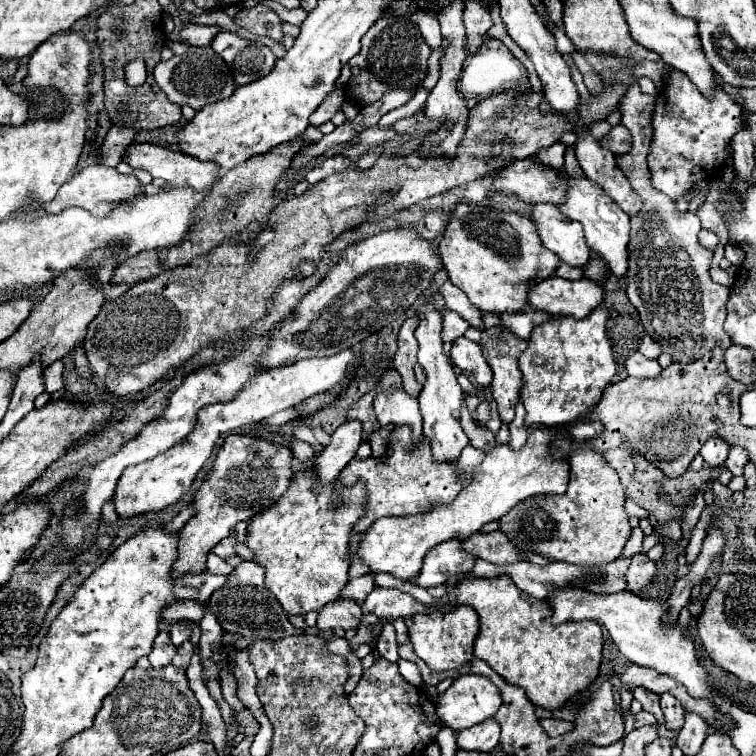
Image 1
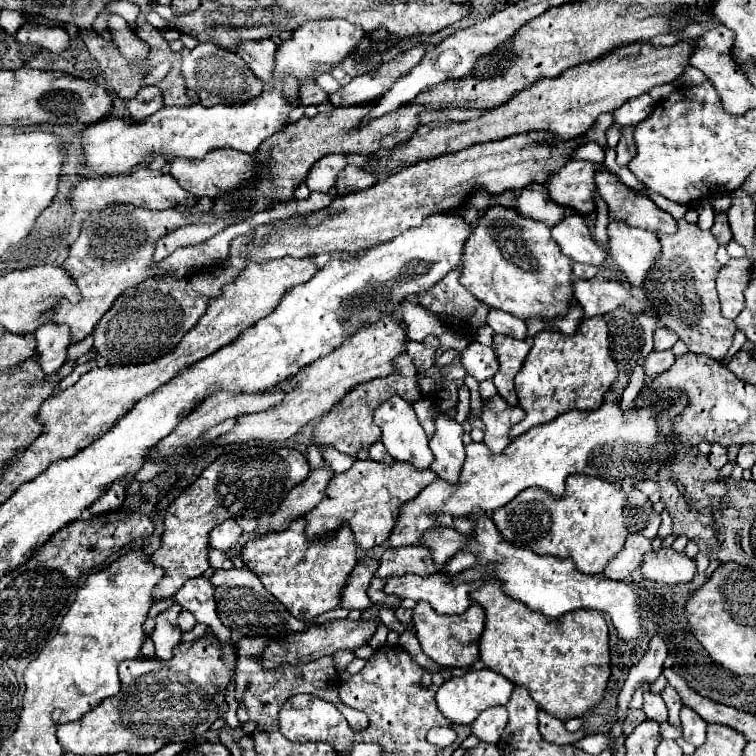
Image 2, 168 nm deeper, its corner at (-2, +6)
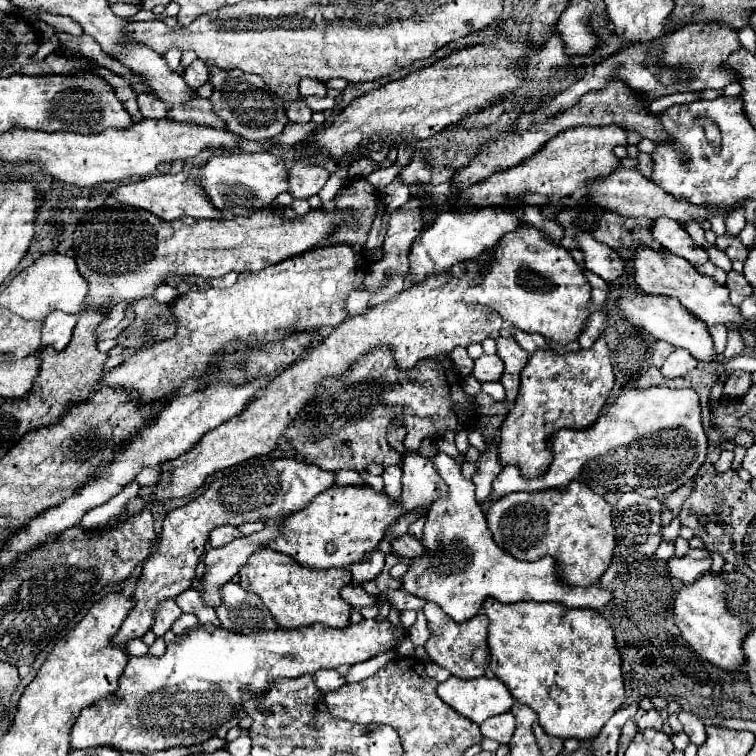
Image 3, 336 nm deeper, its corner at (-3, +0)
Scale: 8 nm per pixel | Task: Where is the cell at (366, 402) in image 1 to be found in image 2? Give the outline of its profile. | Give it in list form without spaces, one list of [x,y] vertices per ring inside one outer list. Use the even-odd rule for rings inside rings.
[[[408,353],[398,357],[396,371],[392,375],[380,377],[380,379],[370,379],[366,383],[356,385],[326,415],[322,415],[320,421],[316,423],[314,431],[312,431],[312,443],[316,447],[324,445],[324,447],[338,449],[346,455],[356,455],[362,449],[368,451],[370,445],[380,439],[380,427],[372,419],[374,409],[394,395],[406,399],[408,403],[416,403],[418,399],[422,399],[422,391],[420,391],[420,385],[418,385],[418,371],[416,371]]]

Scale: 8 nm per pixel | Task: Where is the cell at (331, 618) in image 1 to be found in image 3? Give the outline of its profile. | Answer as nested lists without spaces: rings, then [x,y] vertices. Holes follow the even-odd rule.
[[[373,551],[373,555],[365,557],[363,563],[357,563],[357,565],[349,567],[349,571],[351,571],[351,575],[353,575],[351,585],[363,585],[363,581],[375,579],[375,577],[381,573],[383,565],[385,565],[385,553]]]

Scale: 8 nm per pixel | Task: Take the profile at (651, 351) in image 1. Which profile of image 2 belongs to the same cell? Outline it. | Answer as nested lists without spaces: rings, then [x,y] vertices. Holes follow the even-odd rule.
[[[660,327],[656,329],[654,333],[654,351],[666,351],[666,349],[672,349],[672,345],[678,341],[678,335],[672,333],[670,329],[666,327]]]

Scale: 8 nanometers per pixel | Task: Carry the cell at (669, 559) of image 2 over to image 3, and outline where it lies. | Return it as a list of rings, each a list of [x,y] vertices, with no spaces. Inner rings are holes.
[[[689,549],[685,557],[671,557],[667,561],[669,575],[685,585],[695,583],[701,575],[711,571],[711,557],[707,549]]]

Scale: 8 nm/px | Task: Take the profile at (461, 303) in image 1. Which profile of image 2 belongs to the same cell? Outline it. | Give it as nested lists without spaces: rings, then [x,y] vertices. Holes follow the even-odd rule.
[[[490,309],[488,313],[488,325],[496,331],[496,333],[508,333],[516,339],[526,339],[526,323],[504,313],[504,311],[496,311]]]

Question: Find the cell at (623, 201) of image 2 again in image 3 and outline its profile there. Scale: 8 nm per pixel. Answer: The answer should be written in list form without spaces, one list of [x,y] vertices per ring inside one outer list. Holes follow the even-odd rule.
[[[655,219],[653,221],[653,237],[663,245],[663,249],[687,259],[693,265],[705,263],[707,251],[703,247],[699,247],[689,235],[687,231],[673,219]]]

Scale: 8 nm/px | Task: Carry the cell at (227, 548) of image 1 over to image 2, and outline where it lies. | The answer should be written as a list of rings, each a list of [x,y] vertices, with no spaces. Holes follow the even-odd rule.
[[[228,519],[228,521],[224,521],[224,523],[220,523],[218,527],[212,529],[208,545],[212,549],[220,549],[220,551],[222,549],[230,549],[232,541],[236,541],[236,537],[240,537],[240,535],[242,535],[240,525],[234,519]]]

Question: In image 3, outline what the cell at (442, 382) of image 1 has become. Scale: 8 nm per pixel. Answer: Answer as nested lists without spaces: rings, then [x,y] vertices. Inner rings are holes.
[[[437,453],[433,457],[439,475],[447,483],[447,497],[437,499],[425,523],[425,553],[415,559],[409,571],[401,577],[403,589],[425,599],[437,603],[453,621],[461,623],[479,613],[483,601],[487,597],[495,597],[497,601],[509,605],[519,601],[535,601],[535,603],[559,603],[565,609],[605,609],[613,595],[611,591],[589,585],[589,587],[571,587],[563,583],[559,575],[559,563],[553,557],[541,557],[533,563],[517,561],[509,553],[505,553],[491,537],[487,527],[487,519],[483,509],[477,505],[475,487],[469,479],[461,475],[461,465],[445,455]]]

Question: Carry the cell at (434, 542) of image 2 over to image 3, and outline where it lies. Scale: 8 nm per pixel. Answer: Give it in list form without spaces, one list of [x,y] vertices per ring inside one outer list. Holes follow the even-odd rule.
[[[403,535],[401,539],[395,539],[395,543],[391,545],[391,551],[399,557],[421,557],[421,553],[425,551],[425,545],[421,539],[413,537],[413,535]]]

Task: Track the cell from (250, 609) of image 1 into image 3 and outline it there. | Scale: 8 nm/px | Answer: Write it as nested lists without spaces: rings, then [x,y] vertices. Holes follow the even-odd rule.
[[[233,581],[221,587],[221,605],[215,607],[215,611],[221,621],[221,627],[233,633],[279,629],[271,611],[261,603],[259,595],[245,591]]]

